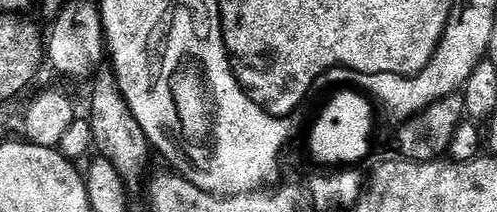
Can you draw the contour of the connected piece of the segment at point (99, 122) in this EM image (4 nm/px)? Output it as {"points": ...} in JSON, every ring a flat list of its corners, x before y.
{"points":[[103,70,94,77,95,93,91,96,91,113,89,119,92,124,94,147,99,150,98,155,110,162,121,173,139,172,147,164,147,155,152,155,153,149,147,140,145,130,133,116,133,110,123,91,119,89,119,79,114,71]]}

